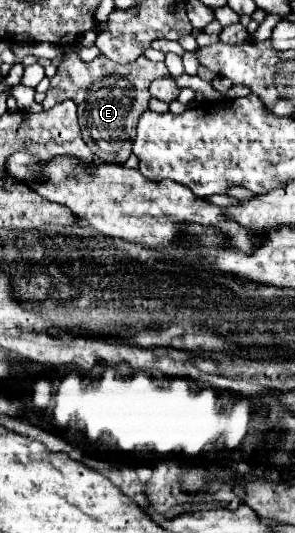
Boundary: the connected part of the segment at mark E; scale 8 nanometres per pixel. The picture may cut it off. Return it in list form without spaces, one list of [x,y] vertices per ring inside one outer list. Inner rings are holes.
[[[69,52],[51,78],[43,108],[49,110],[53,104],[71,98],[79,108],[79,126],[91,152],[105,164],[123,164],[131,156],[137,120],[149,108],[149,84],[165,76],[169,76],[165,64],[149,62],[145,56],[129,64],[117,64],[103,56],[93,62],[83,62],[75,52]]]

